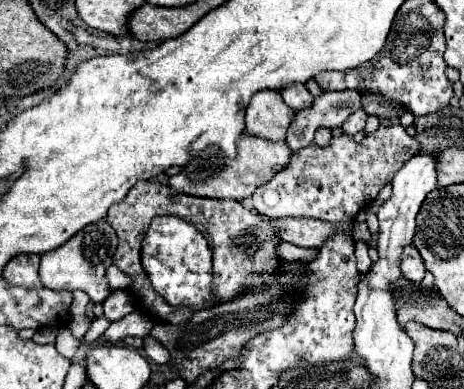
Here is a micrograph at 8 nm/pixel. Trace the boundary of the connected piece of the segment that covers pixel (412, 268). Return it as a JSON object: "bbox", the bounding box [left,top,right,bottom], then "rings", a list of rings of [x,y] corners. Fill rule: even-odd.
{"bbox":[400,245,426,281],"rings":[[[414,245],[404,247],[402,265],[400,265],[400,267],[402,267],[402,275],[404,275],[406,279],[410,279],[410,281],[422,281],[424,271],[426,271],[426,267],[424,267],[424,263],[422,263],[422,257],[420,257],[420,253],[416,251]]]}

